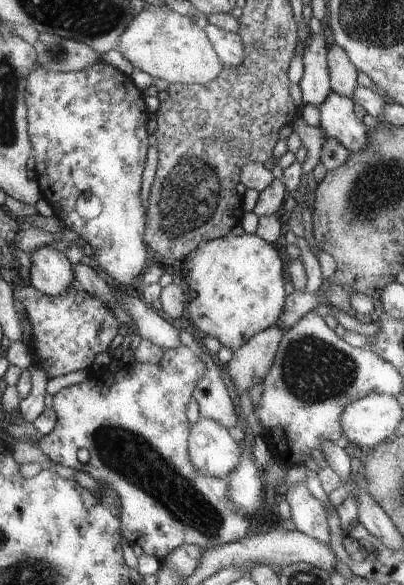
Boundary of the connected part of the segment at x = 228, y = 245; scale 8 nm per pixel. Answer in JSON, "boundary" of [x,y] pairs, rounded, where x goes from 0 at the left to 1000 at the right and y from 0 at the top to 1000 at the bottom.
{"boundary":[[[567,398],[554,405],[507,412],[443,448],[450,470],[441,480],[453,492],[483,499],[483,506],[460,520],[460,542],[475,557],[493,561],[510,574],[527,574],[550,591],[587,598],[636,569],[688,554],[686,547],[700,533],[713,504],[700,491],[700,453],[708,441],[703,432],[693,434],[691,426],[641,407],[634,398],[601,398],[599,403]]]}

